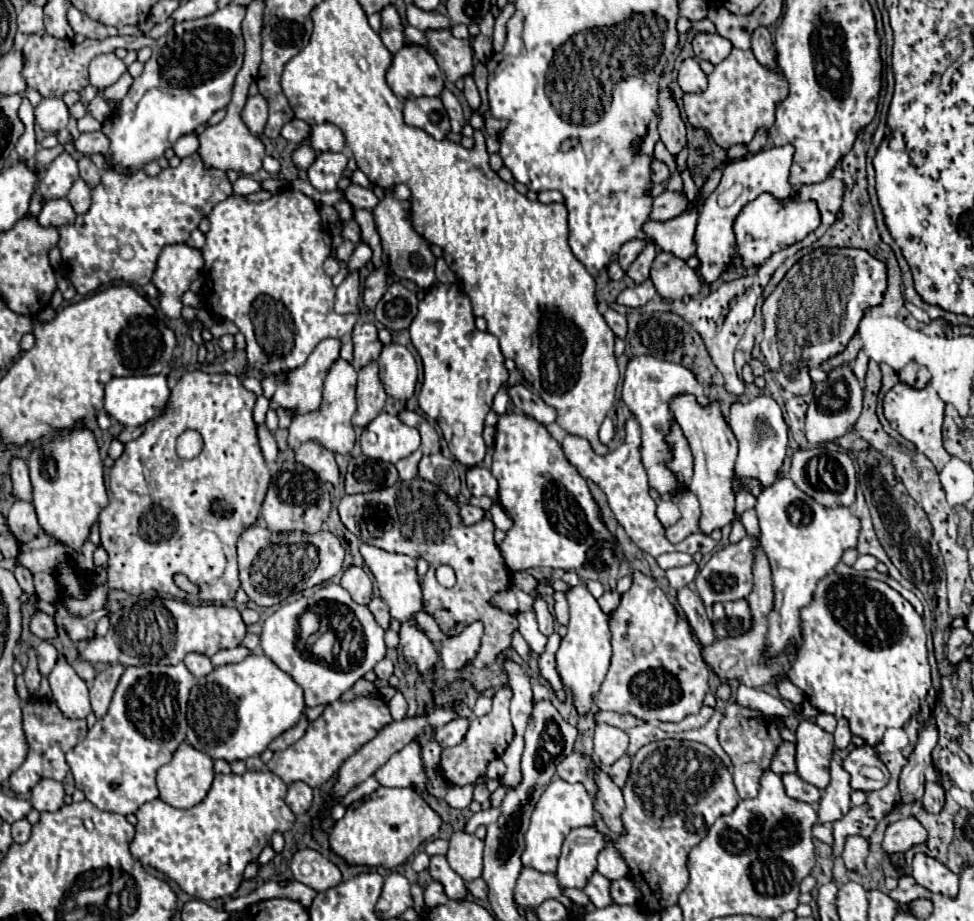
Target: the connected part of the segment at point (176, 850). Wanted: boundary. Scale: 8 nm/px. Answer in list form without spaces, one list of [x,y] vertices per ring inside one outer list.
[[[264,770],[264,772],[246,772],[246,774],[242,774],[242,776],[238,776],[238,774],[216,774],[216,776],[214,776],[214,782],[212,782],[212,788],[208,790],[206,798],[204,798],[200,804],[196,804],[194,808],[188,808],[188,810],[172,808],[172,806],[168,806],[166,802],[162,802],[160,798],[156,798],[156,800],[146,802],[144,806],[140,806],[140,810],[136,810],[138,824],[136,824],[136,834],[134,834],[132,842],[130,842],[130,852],[132,852],[132,856],[134,856],[136,860],[140,860],[144,866],[152,866],[152,868],[164,872],[168,878],[172,878],[172,880],[174,880],[186,894],[190,894],[192,898],[198,898],[198,900],[206,900],[206,902],[208,902],[208,900],[214,900],[214,898],[230,896],[230,894],[234,894],[234,892],[238,890],[238,886],[240,886],[240,882],[242,882],[244,868],[246,868],[250,862],[256,862],[256,860],[258,860],[262,848],[270,842],[272,834],[274,834],[274,832],[284,834],[284,832],[292,830],[296,816],[292,814],[292,810],[290,810],[290,808],[286,806],[286,802],[284,802],[286,792],[288,792],[288,786],[286,786],[276,774],[272,774],[272,772],[268,772],[268,770]]]

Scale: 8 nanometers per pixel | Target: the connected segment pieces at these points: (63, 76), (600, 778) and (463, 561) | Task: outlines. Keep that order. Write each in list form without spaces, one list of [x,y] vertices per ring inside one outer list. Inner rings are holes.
[[[32,34],[24,48],[22,48],[22,58],[24,58],[24,80],[28,84],[28,88],[38,90],[44,98],[62,98],[66,92],[74,90],[80,92],[84,90],[90,82],[88,82],[88,64],[92,58],[106,54],[106,52],[114,52],[116,48],[126,48],[126,50],[140,50],[144,46],[152,46],[154,40],[148,36],[116,36],[116,38],[104,38],[104,40],[84,40],[82,44],[70,42],[70,40],[58,40],[52,38],[50,34],[38,36]]]
[[[596,768],[592,778],[598,786],[598,792],[596,792],[596,798],[594,798],[594,808],[602,816],[604,824],[610,828],[610,832],[620,834],[622,832],[620,814],[622,814],[622,808],[624,808],[622,792],[602,768]]]
[[[422,478],[408,482],[400,480],[390,488],[368,494],[344,496],[338,504],[338,512],[342,524],[362,542],[388,552],[426,558],[430,562],[428,574],[422,580],[424,608],[436,618],[442,632],[448,632],[456,622],[484,622],[482,644],[472,666],[484,668],[492,664],[498,654],[510,646],[510,636],[518,628],[518,622],[512,614],[506,614],[490,604],[490,598],[496,592],[510,586],[510,570],[494,544],[492,520],[464,526],[458,516],[458,504]],[[442,564],[448,564],[456,572],[456,584],[452,588],[444,588],[436,580],[436,568]]]

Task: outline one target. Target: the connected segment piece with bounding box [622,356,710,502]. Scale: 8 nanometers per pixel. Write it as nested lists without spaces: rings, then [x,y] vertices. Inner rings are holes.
[[[636,356],[630,360],[624,376],[624,388],[622,388],[622,400],[630,408],[632,416],[640,424],[642,432],[642,462],[648,472],[648,484],[654,488],[662,500],[678,502],[680,494],[686,490],[686,486],[680,486],[680,480],[672,470],[668,470],[668,458],[672,458],[672,450],[668,450],[668,442],[664,438],[668,436],[668,430],[672,428],[672,412],[670,412],[670,400],[678,394],[692,394],[700,402],[700,406],[708,406],[710,398],[706,396],[704,386],[694,378],[694,374],[672,362],[656,360],[652,356]]]

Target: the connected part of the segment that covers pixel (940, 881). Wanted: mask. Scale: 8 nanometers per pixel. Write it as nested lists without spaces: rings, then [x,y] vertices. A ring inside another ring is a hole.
[[[918,852],[912,860],[912,876],[920,886],[928,888],[930,892],[940,892],[946,896],[958,894],[958,874],[948,870],[948,866],[944,866],[936,858],[922,852]]]

